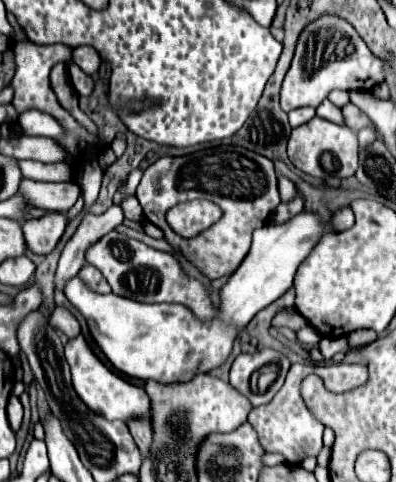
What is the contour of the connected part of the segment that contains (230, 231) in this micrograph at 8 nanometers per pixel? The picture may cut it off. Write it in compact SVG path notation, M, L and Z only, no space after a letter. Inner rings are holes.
M215 146L215 148L207 148L189 156L165 156L159 158L157 162L153 162L145 172L143 178L137 186L137 200L143 208L143 216L153 222L155 226L159 226L165 232L165 240L185 258L189 260L203 276L207 276L209 280L215 278L223 278L233 274L239 264L243 262L243 258L247 256L249 248L251 248L251 234L255 228L261 228L269 222L269 216L273 214L273 210L277 208L279 200L279 190L277 190L277 174L273 168L273 162L267 160L265 156L259 156L247 148L241 146ZM195 198L205 198L215 202L221 210L223 216L219 222L215 222L213 226L209 226L205 232L199 232L193 238L183 238L179 234L173 232L173 228L167 224L165 214L169 208L173 208L179 202L189 202Z

